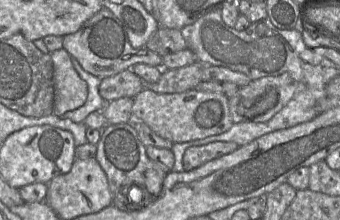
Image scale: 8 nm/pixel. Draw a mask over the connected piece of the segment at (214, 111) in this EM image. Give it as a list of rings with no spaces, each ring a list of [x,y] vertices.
[[[143,89],[133,98],[133,121],[147,125],[160,137],[173,143],[185,143],[222,134],[234,124],[229,111],[229,98],[221,93],[196,91],[159,94]]]

